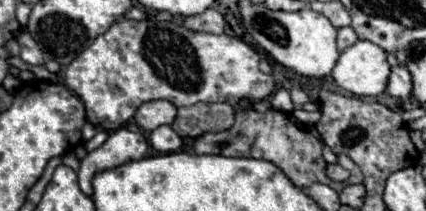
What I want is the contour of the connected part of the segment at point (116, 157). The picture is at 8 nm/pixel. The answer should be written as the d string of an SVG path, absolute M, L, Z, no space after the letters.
M118 129L114 131L104 145L98 149L90 151L82 161L80 161L80 171L78 171L78 183L84 195L92 195L92 177L98 171L106 171L112 167L120 167L128 161L142 159L148 151L148 141L142 131L128 131L128 129Z

